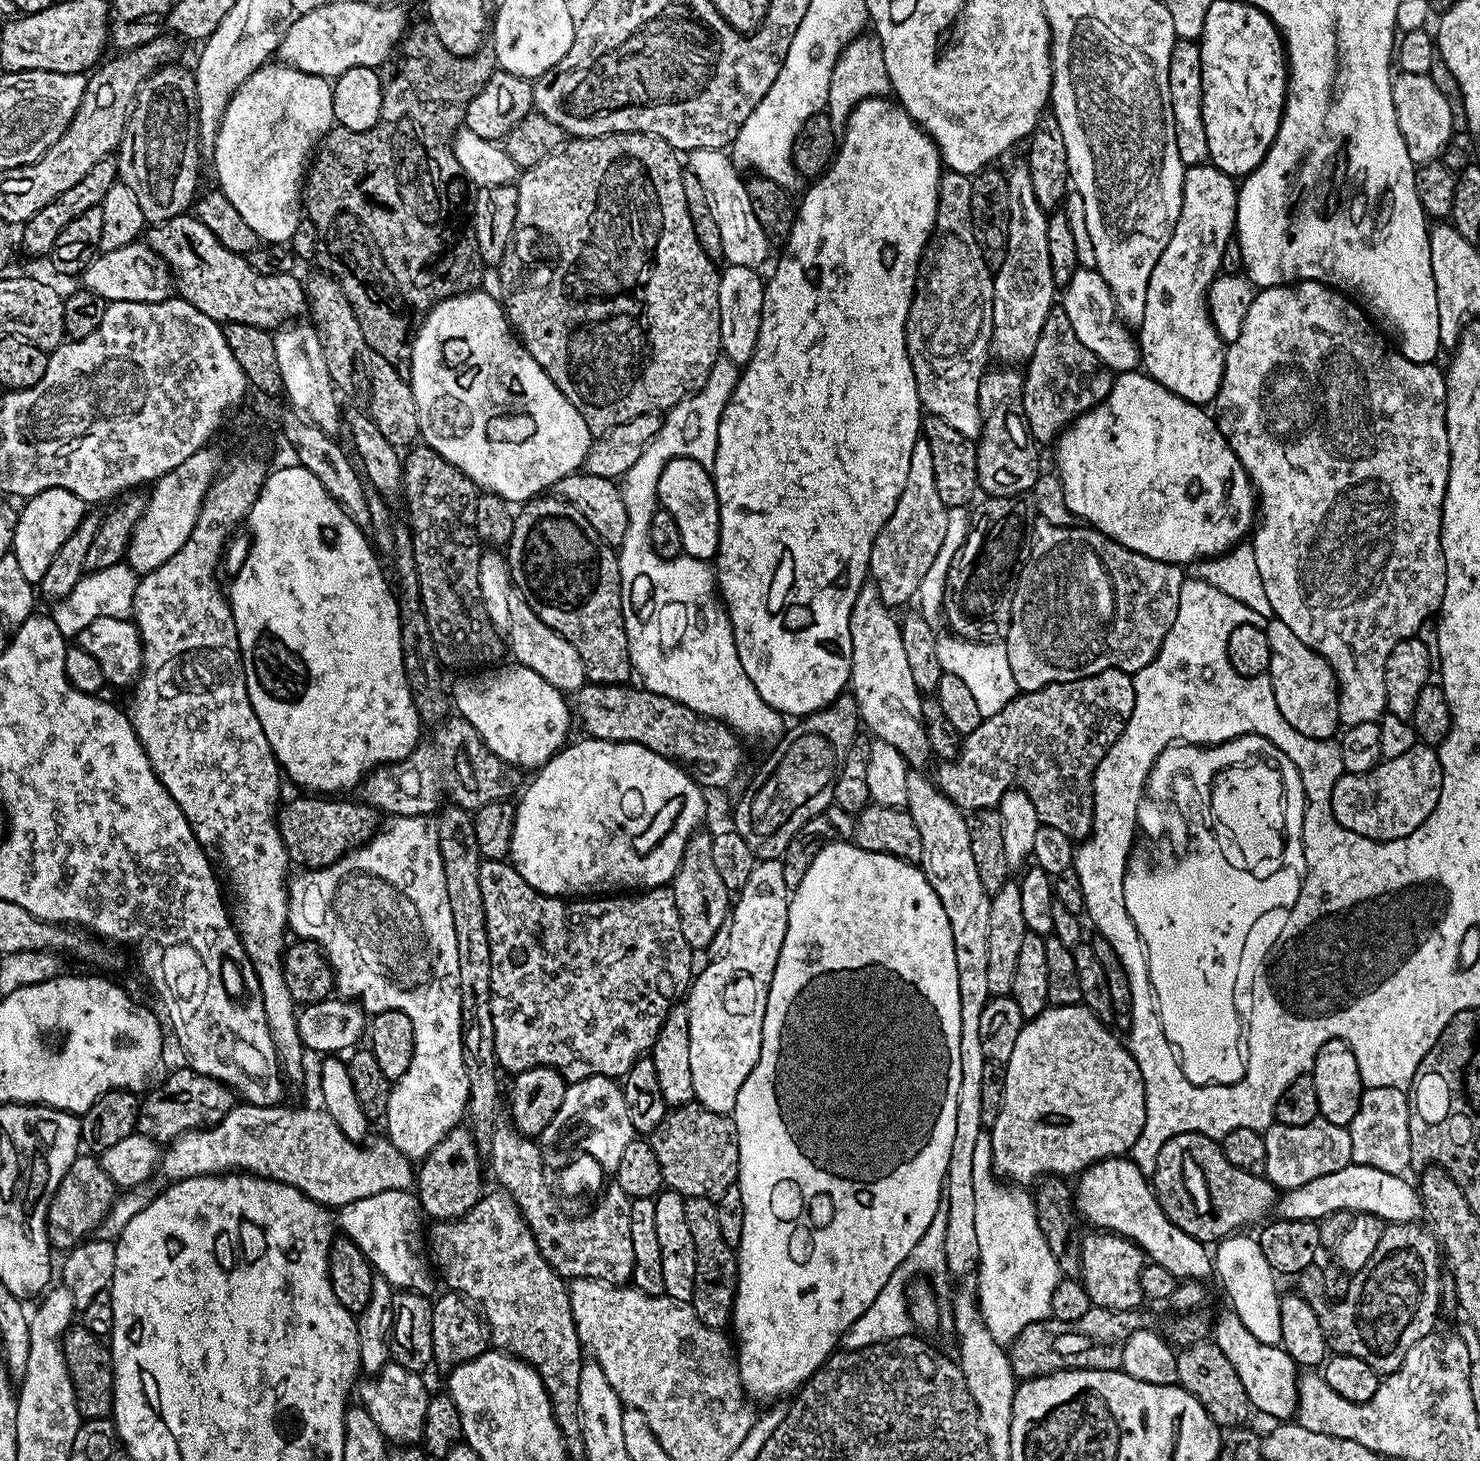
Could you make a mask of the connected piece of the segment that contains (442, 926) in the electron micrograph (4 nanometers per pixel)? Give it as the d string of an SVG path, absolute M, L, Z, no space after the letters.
M427 815L392 816L389 824L379 829L376 835L366 844L359 845L347 852L343 858L336 860L325 868L314 868L301 871L301 876L293 875L288 889L288 928L297 932L300 940L310 940L322 949L331 971L334 973L334 988L341 997L358 998L369 1013L384 1012L387 1008L402 1010L410 1022L414 1022L414 1058L410 1062L410 1070L402 1074L391 1085L389 1106L386 1115L388 1122L387 1139L403 1156L423 1158L445 1136L451 1128L457 1127L465 1119L468 1106L468 1086L466 1067L463 1065L463 1020L460 1009L460 986L458 970L458 941L455 938L454 916L451 914L450 897L446 890L446 877L443 874L442 854L439 852L439 834L437 821L427 820Z

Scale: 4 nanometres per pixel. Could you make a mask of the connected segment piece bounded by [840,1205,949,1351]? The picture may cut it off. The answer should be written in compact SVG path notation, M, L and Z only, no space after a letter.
M947 1205L945 1208L938 1208L935 1211L933 1221L926 1228L926 1234L918 1241L914 1249L910 1250L910 1254L903 1260L902 1266L898 1266L897 1270L894 1270L889 1281L879 1291L877 1298L874 1298L874 1302L843 1332L840 1344L845 1351L894 1340L905 1335L911 1329L912 1323L907 1308L908 1280L920 1275L936 1278L947 1275L948 1263L945 1256L945 1238L948 1210L949 1206Z

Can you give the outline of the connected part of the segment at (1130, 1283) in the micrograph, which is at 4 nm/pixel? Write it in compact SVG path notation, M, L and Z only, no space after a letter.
M1103 1230L1089 1231L1082 1239L1082 1266L1079 1279L1082 1281L1092 1306L1111 1312L1131 1312L1145 1303L1142 1294L1142 1270L1146 1257L1142 1249L1125 1236L1115 1236Z

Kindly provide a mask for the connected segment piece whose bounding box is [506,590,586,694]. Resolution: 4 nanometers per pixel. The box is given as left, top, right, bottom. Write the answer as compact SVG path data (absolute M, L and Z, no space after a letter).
M515 590L510 594L509 620L510 626L506 636L510 641L511 655L512 652L516 655L513 656L515 663L534 670L534 674L546 678L550 686L565 694L575 694L585 684L584 663L578 650L574 650L572 643L562 633L546 626L546 622L542 622L542 618L534 614L521 592Z

